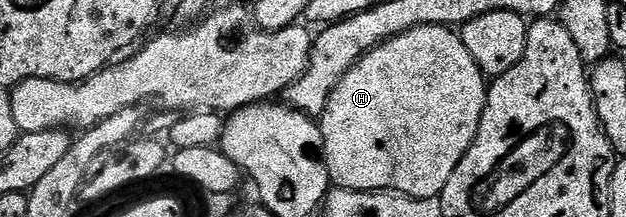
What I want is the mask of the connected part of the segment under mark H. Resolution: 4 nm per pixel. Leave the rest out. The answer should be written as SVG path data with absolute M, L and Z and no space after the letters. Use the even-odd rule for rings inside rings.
M414 26L403 34L382 42L379 46L367 51L356 62L355 67L337 84L337 88L329 96L327 106L321 115L323 132L323 160L332 183L341 190L370 190L372 192L394 192L410 198L438 198L443 193L445 184L449 184L449 176L453 176L453 168L461 164L465 152L473 144L477 136L477 128L481 124L483 109L487 103L489 82L482 70L469 56L462 37L454 29L446 26Z

